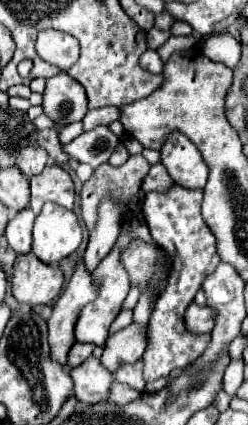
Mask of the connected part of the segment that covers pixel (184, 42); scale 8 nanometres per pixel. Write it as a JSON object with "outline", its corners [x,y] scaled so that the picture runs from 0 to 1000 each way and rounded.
{"outline":[[[778,78],[778,82],[762,82],[762,87],[690,87],[657,111],[641,111],[641,115],[633,115],[633,125],[641,125],[649,144],[665,148],[698,120],[770,115],[770,111],[794,111],[794,106],[802,106],[802,87],[794,87],[786,78]]]}

